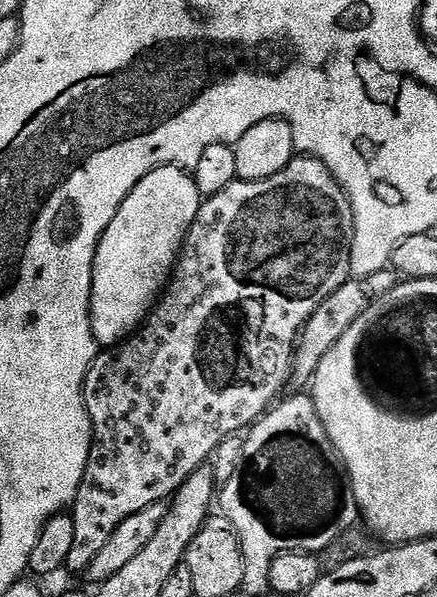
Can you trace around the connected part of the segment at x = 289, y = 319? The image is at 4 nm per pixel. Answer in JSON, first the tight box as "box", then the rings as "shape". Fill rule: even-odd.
{"box":[67,156,354,575],"shape":[[[294,156],[293,161],[287,163],[287,167],[279,171],[279,175],[271,175],[271,179],[258,181],[238,179],[223,187],[219,195],[202,200],[195,215],[195,223],[189,228],[189,234],[186,235],[185,243],[181,247],[177,267],[157,304],[154,305],[153,312],[145,318],[144,325],[132,337],[116,347],[98,352],[85,376],[85,406],[93,428],[93,446],[89,452],[83,483],[71,506],[71,516],[75,523],[75,543],[71,543],[71,555],[67,555],[67,566],[70,570],[74,569],[77,575],[84,574],[91,559],[95,559],[103,543],[107,543],[107,539],[115,535],[115,527],[119,527],[123,519],[131,519],[135,511],[143,511],[143,507],[151,507],[151,503],[168,502],[177,489],[183,487],[183,483],[187,483],[192,473],[206,468],[219,443],[223,443],[229,437],[238,436],[242,431],[252,427],[286,392],[285,384],[288,386],[293,376],[294,342],[300,338],[301,330],[309,321],[309,317],[315,315],[321,304],[331,295],[335,295],[335,291],[339,291],[339,287],[343,287],[343,283],[351,279],[351,247],[354,231],[351,202],[331,175],[329,168],[314,157]]]}

